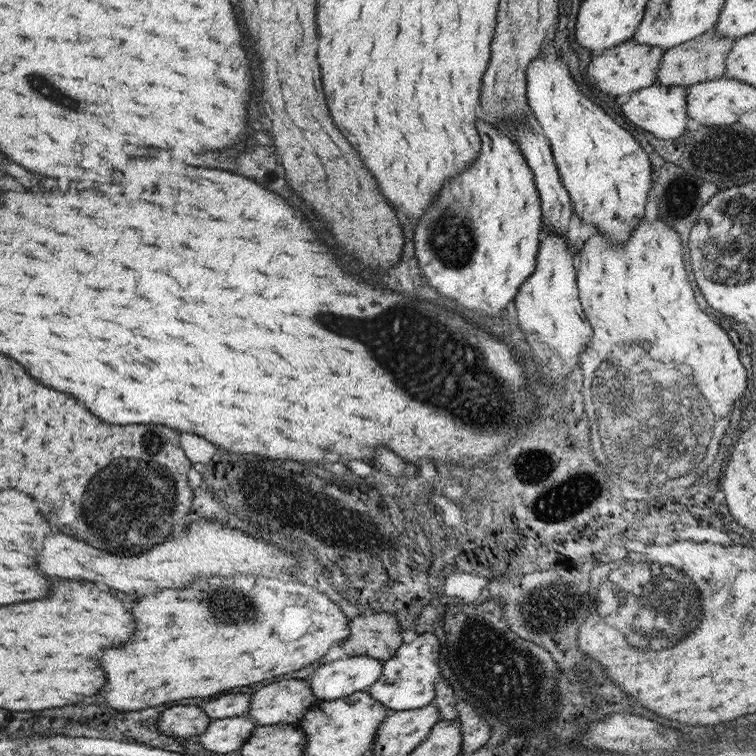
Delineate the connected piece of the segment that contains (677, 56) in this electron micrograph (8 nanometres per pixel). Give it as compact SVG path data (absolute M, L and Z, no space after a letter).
M711 28L687 42L667 49L661 57L655 83L690 87L692 84L725 76L725 59L733 43L733 39L721 37Z

